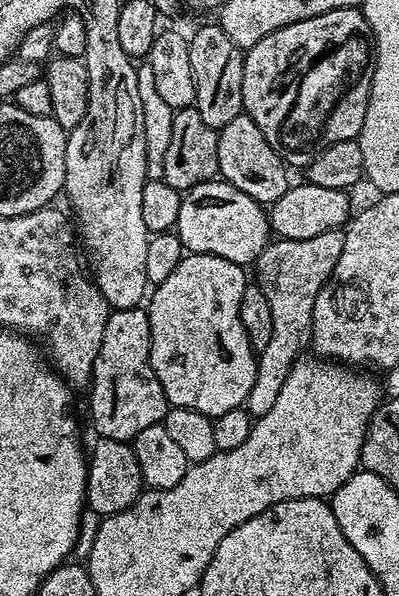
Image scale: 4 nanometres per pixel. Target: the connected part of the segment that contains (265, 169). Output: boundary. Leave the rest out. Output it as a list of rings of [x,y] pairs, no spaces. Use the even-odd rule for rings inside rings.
[[[241,113],[229,124],[225,124],[219,131],[217,140],[217,160],[219,161],[218,177],[224,182],[233,184],[233,188],[241,188],[245,196],[253,196],[261,204],[275,202],[286,192],[289,179],[287,179],[287,166],[284,155],[269,148],[269,140],[248,114]]]

